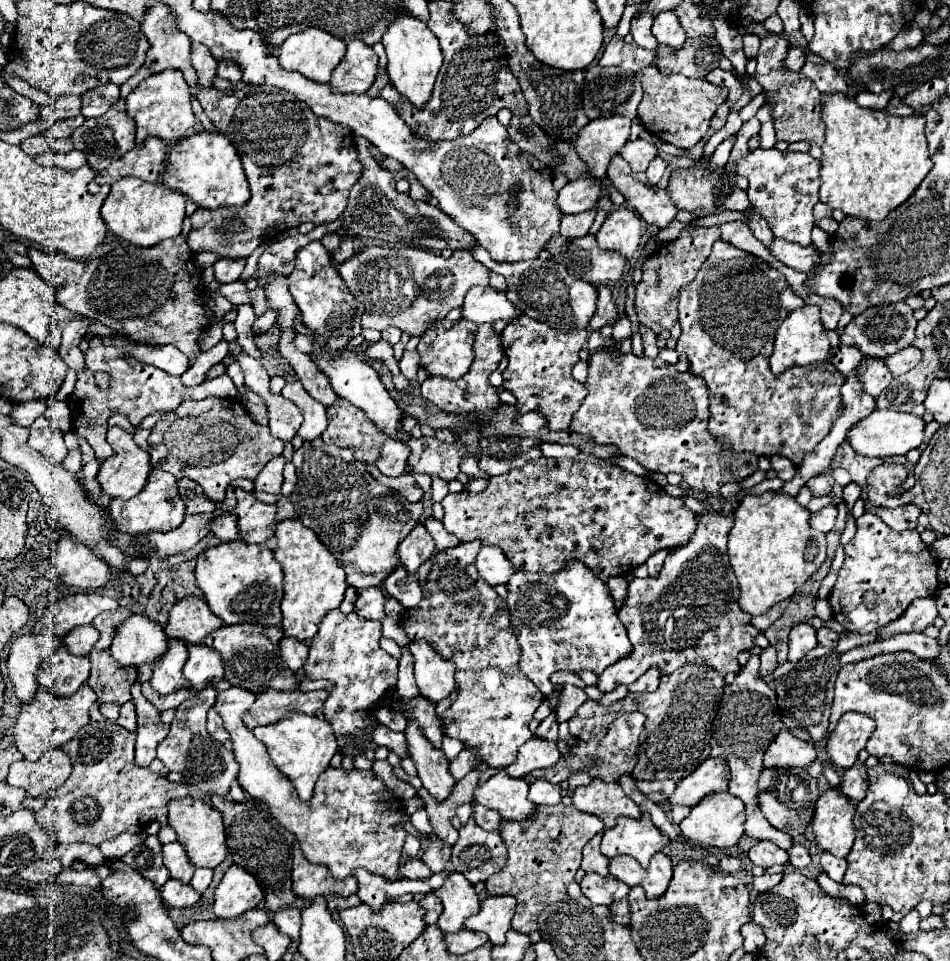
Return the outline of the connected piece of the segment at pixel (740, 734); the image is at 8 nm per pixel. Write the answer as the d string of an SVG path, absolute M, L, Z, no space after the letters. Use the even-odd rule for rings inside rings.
M751 656L749 662L743 666L741 674L735 676L733 684L727 686L727 694L723 694L721 708L713 722L713 736L711 736L711 756L725 758L731 766L731 782L729 792L743 800L747 808L747 820L745 820L745 834L753 840L771 840L783 850L789 850L793 846L793 840L789 834L775 830L769 826L765 816L759 810L757 802L757 780L763 770L763 754L765 746L777 736L781 730L781 714L777 710L775 692L769 684L765 684L759 678L759 656ZM741 692L741 694L733 694Z

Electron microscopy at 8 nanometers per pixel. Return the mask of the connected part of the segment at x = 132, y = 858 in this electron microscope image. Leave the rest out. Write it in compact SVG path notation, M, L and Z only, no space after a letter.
M149 836L143 846L133 848L121 860L141 876L151 880L157 888L161 888L169 880L169 870L163 866L161 842L157 840L157 836Z

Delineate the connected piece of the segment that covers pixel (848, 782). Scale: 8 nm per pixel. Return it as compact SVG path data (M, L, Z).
M857 760L851 768L845 770L845 774L841 776L839 790L855 804L865 798L865 794L867 794L867 768L863 762Z

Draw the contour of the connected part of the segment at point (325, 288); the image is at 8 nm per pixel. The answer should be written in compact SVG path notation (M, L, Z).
M311 242L297 252L295 270L289 274L289 292L295 304L301 310L303 322L307 328L319 332L327 338L329 348L341 350L353 336L361 334L361 316L363 306L355 300L355 296L347 290L341 274L331 262L329 252L321 242Z

